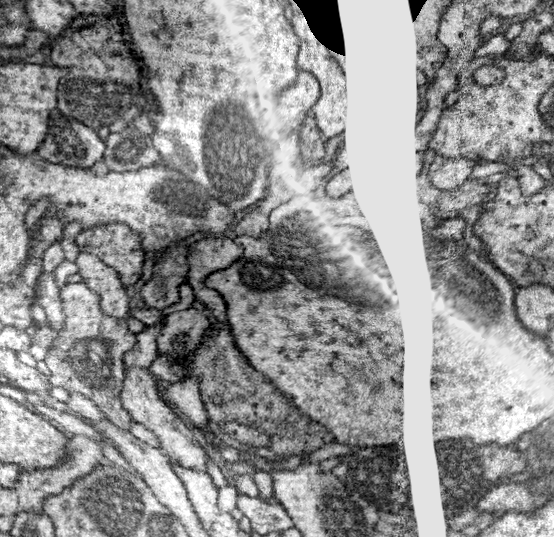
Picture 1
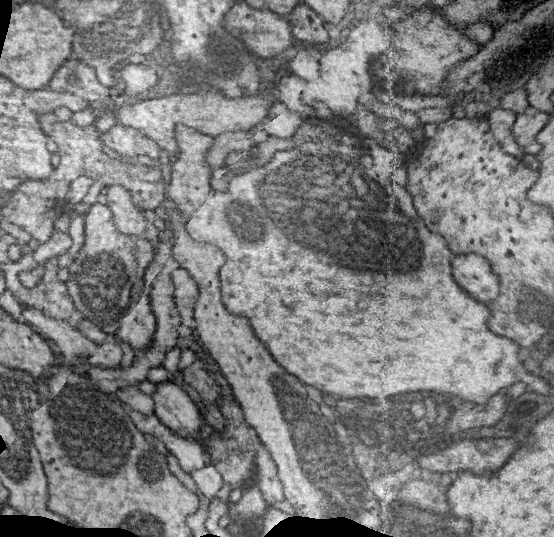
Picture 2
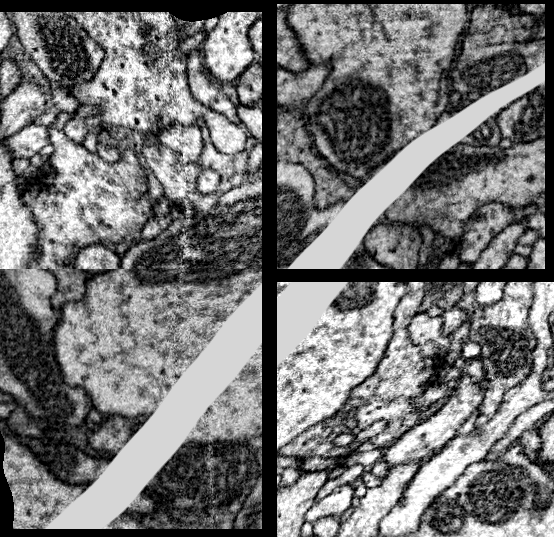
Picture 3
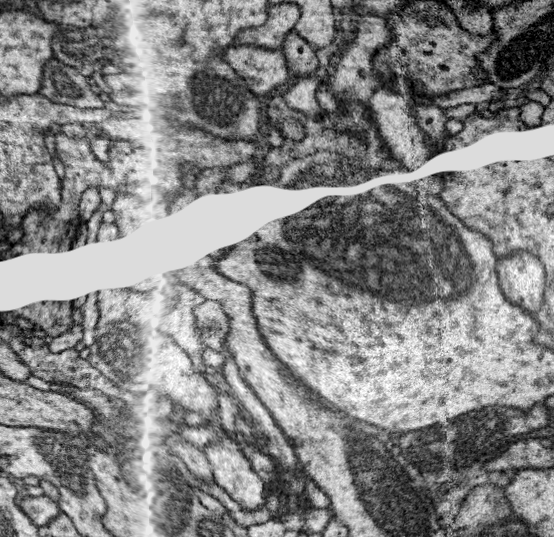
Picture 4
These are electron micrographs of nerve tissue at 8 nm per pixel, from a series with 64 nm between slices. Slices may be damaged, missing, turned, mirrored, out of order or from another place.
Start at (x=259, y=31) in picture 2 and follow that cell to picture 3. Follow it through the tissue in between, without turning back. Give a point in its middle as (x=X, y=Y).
(x=292, y=91)

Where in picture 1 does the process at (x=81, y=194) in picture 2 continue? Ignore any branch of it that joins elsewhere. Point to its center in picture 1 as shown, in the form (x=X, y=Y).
(x=53, y=257)

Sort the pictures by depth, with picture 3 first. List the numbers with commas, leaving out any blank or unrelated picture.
3, 1, 4, 2

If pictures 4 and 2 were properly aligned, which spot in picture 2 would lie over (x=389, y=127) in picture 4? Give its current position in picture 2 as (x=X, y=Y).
(x=375, y=127)

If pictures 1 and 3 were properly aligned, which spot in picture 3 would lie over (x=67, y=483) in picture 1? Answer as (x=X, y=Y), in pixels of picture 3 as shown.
(x=546, y=472)

